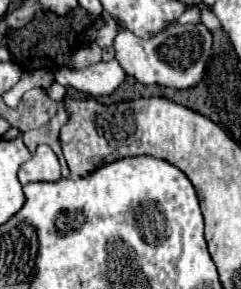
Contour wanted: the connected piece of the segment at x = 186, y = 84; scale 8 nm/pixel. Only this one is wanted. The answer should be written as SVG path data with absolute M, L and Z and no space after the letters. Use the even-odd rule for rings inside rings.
M121 21L119 25L121 25L121 31L115 37L117 61L127 71L127 75L133 75L139 83L191 89L203 79L205 65L211 59L211 45L213 45L211 31L203 23L173 25L151 39L139 39Z

